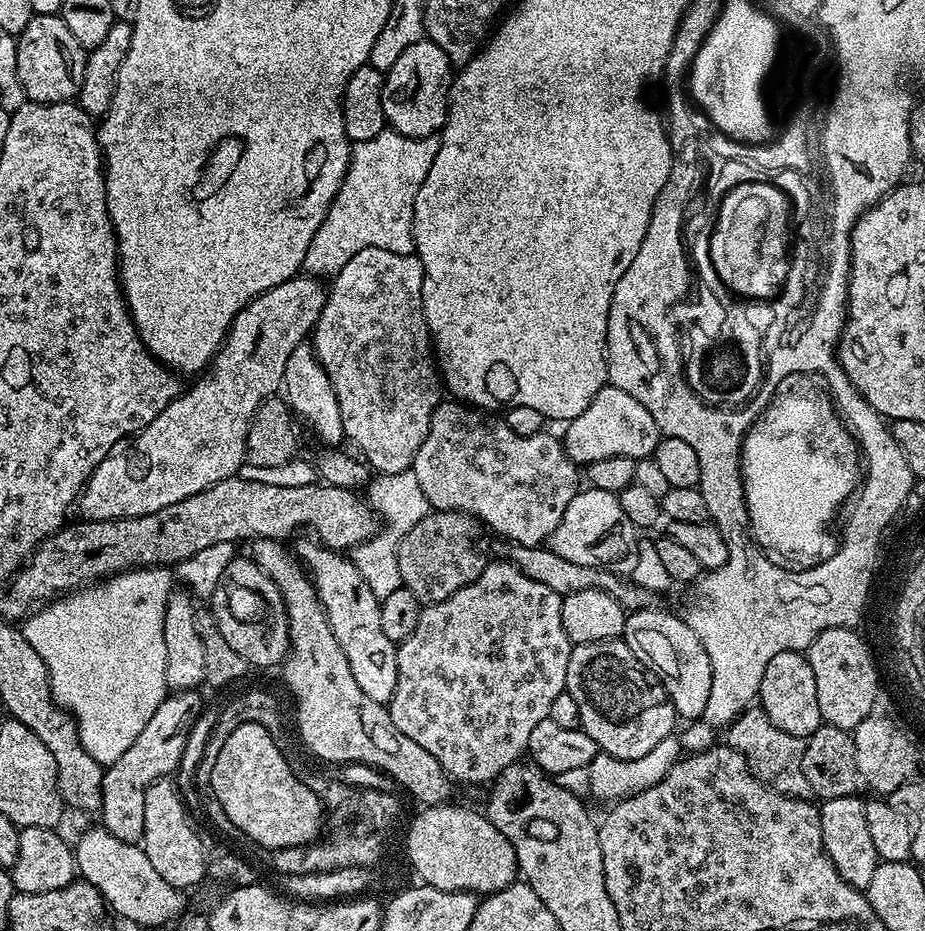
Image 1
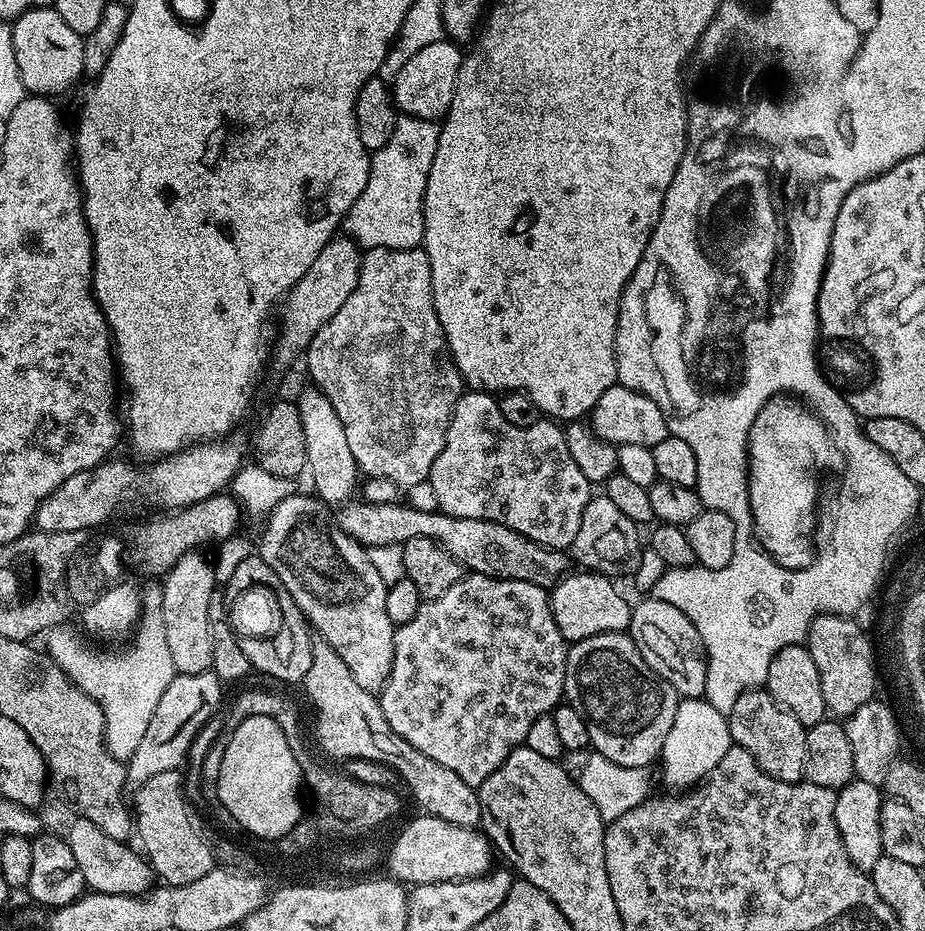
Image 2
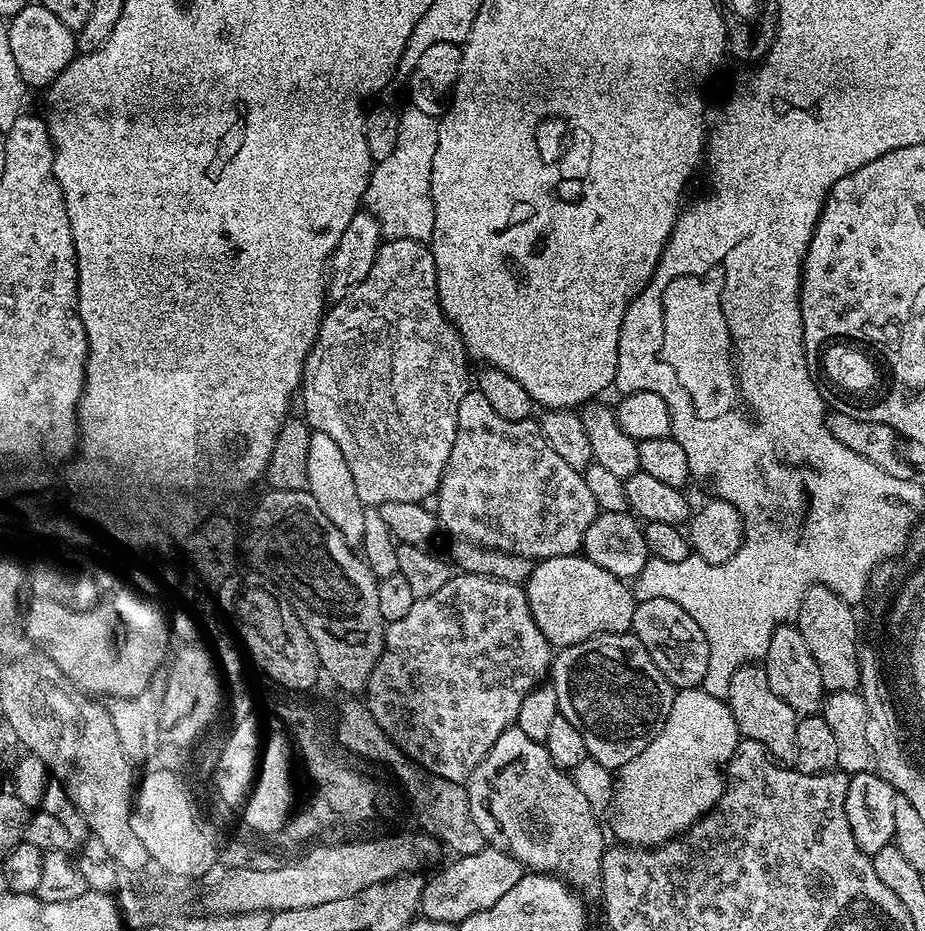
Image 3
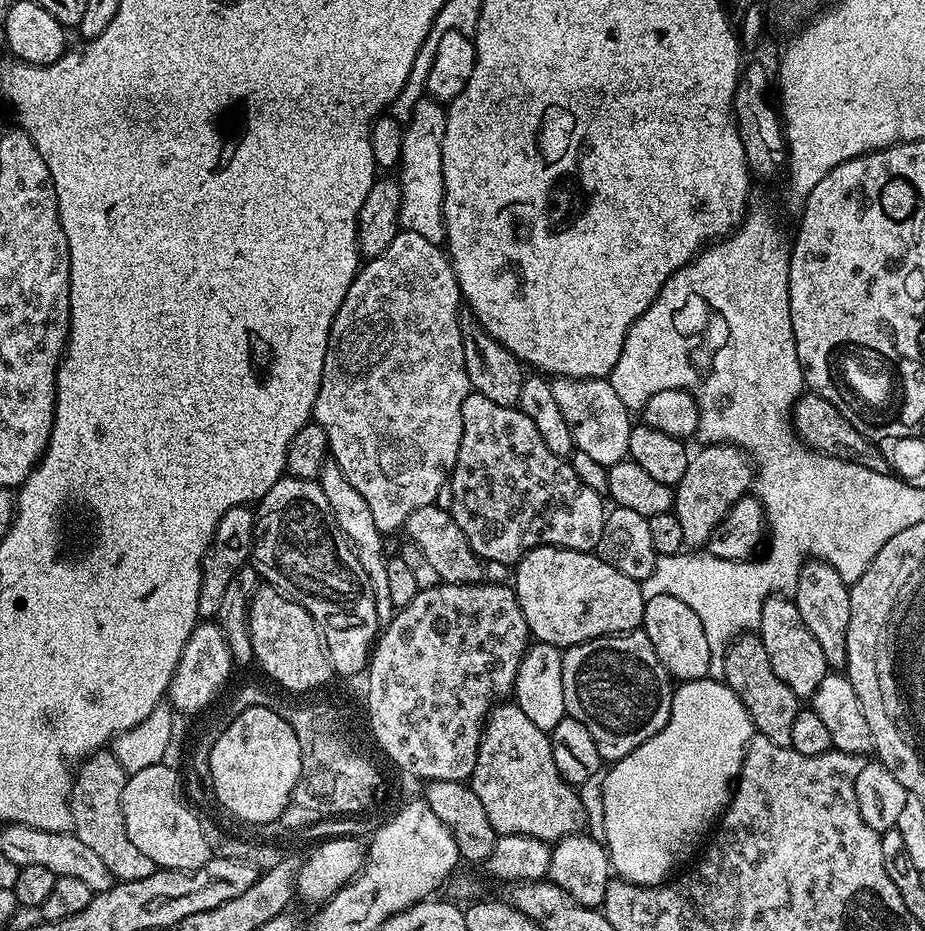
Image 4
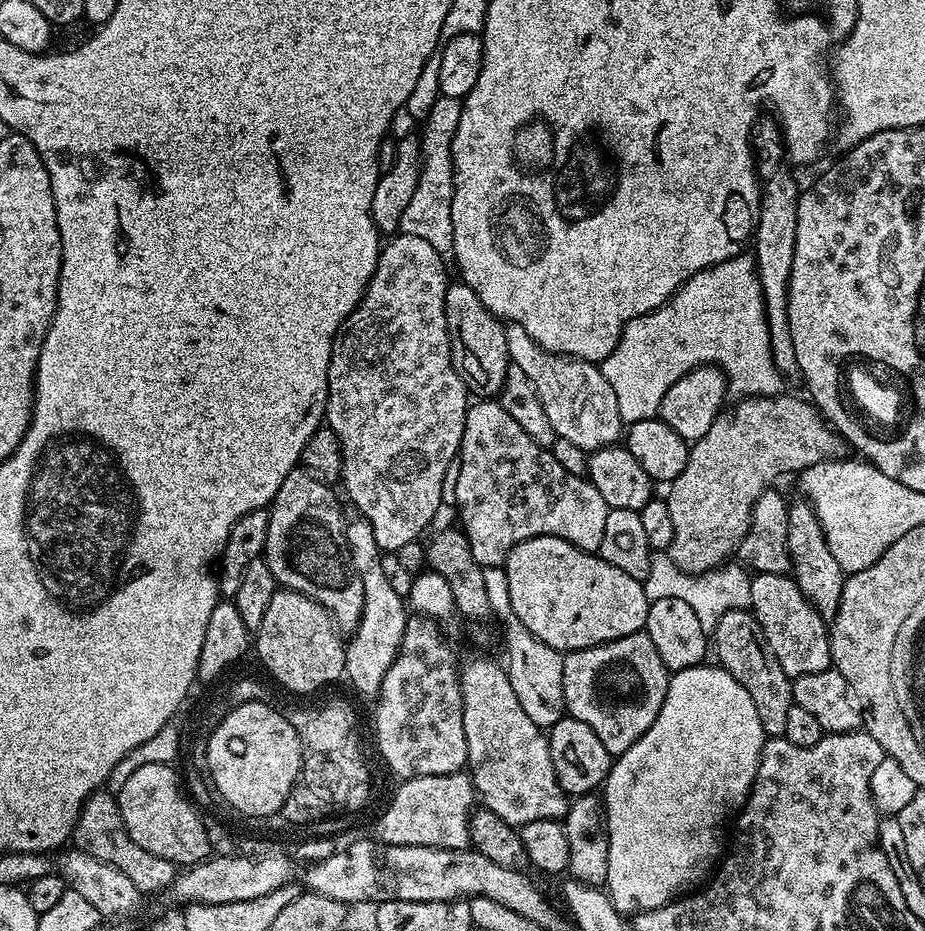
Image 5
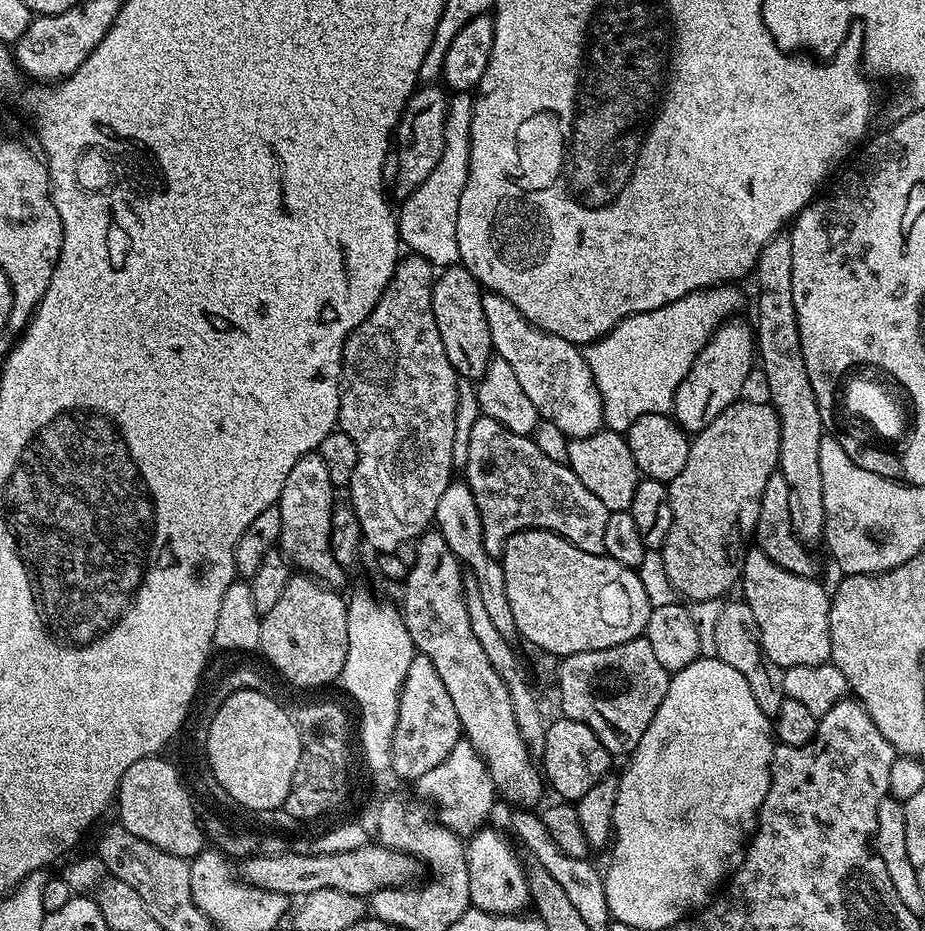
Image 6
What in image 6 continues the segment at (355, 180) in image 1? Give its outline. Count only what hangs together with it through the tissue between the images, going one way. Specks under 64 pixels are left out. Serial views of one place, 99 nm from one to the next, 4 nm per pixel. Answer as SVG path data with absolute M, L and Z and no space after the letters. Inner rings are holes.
M457 92L449 99L448 117L444 123L444 145L438 166L430 178L422 182L398 208L398 231L403 247L409 253L429 260L433 269L448 268L460 263L458 254L458 202L462 202L462 186L466 186L470 164L470 122L472 121L472 92Z

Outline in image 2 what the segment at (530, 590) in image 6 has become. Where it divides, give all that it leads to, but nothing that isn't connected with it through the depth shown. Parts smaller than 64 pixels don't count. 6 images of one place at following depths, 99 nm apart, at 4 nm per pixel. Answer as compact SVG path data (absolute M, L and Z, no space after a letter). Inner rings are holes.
M576 570L557 582L551 589L551 605L554 622L568 642L589 640L607 632L622 632L627 629L632 608L624 601L624 596L615 588L613 581L598 572Z

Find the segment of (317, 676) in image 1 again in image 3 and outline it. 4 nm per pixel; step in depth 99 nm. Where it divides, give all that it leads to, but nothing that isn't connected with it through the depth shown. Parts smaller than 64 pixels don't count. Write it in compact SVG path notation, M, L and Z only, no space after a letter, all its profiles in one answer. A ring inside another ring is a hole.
M363 703L348 704L341 710L340 721L336 720L334 724L334 733L338 744L353 757L356 755L365 756L368 760L381 760L396 771L397 778L412 791L417 806L424 811L420 816L420 824L427 835L435 838L441 845L446 844L453 848L457 857L473 856L486 847L482 830L478 830L478 822L474 822L474 814L470 812L467 787L436 776L433 772L425 772L419 764L409 760L404 751L380 729Z

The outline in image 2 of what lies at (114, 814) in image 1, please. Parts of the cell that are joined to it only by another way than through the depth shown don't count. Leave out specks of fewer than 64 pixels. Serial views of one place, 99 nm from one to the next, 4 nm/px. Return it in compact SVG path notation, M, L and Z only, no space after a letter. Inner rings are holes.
M215 672L202 674L178 674L166 686L166 694L158 701L150 726L142 737L142 742L126 763L126 780L129 785L145 784L154 774L175 772L189 759L189 752L202 727L217 715L222 699L222 681Z

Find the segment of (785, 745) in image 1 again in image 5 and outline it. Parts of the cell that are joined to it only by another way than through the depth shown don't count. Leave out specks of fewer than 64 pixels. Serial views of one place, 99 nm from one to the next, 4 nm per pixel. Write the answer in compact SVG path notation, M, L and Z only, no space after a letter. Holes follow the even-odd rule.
M735 608L722 618L718 618L715 628L710 633L711 643L714 645L714 656L718 659L719 667L724 668L738 682L742 682L746 694L750 694L750 699L754 701L754 710L758 710L758 722L762 722L762 730L765 737L780 738L783 737L786 730L786 718L790 715L790 706L792 703L792 680L778 666L778 662L768 651L765 641L762 639L760 623L757 622L755 615L751 611L743 608Z

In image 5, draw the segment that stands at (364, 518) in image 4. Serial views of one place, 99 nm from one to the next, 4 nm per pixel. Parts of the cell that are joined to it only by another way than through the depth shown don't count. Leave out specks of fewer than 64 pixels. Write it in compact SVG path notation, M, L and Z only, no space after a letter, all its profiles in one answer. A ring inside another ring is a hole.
M363 518L355 519L349 519L345 523L344 543L347 559L354 571L362 578L364 601L362 602L362 618L346 644L344 671L346 680L353 684L352 688L357 693L365 692L369 698L372 698L379 693L382 678L386 678L386 670L390 670L398 654L410 612L406 607L405 597L400 596L391 588L386 573L382 571L382 553L378 542L374 542L374 530L370 522Z

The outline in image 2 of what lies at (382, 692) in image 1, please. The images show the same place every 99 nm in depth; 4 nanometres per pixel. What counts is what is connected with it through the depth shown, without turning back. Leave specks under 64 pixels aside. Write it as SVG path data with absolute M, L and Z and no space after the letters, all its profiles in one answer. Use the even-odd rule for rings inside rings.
M297 494L278 502L263 521L264 533L260 536L260 544L258 540L258 555L278 578L282 578L282 586L290 590L290 598L294 598L304 613L311 631L325 640L342 662L346 662L354 682L358 682L362 690L376 694L384 687L394 658L394 625L386 615L388 585L378 574L373 557L364 545L351 540L324 511L324 501L312 494Z

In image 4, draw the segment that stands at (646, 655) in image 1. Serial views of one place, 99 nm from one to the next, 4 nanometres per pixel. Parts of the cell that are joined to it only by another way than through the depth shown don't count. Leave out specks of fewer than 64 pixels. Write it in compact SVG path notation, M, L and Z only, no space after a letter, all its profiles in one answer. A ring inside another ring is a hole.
M658 594L644 602L644 623L642 631L650 638L662 666L668 675L677 681L702 680L708 676L708 667L712 661L710 642L706 642L706 630L702 630L702 622L686 602L678 602L678 598L670 598L670 594Z

